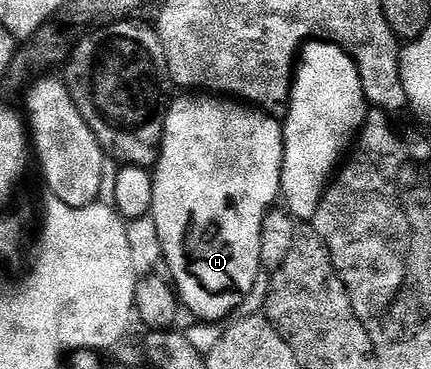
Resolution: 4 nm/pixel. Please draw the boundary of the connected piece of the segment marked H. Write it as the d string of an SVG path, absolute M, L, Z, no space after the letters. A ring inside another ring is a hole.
M183 93L180 99L172 98L163 122L163 144L159 150L159 162L153 168L153 205L151 219L157 225L161 237L161 249L165 267L171 270L170 282L173 284L184 308L187 307L199 321L223 321L234 316L253 289L261 268L261 225L267 212L276 206L281 195L281 173L283 172L283 123L274 115L248 106L230 97L220 97L214 93Z

